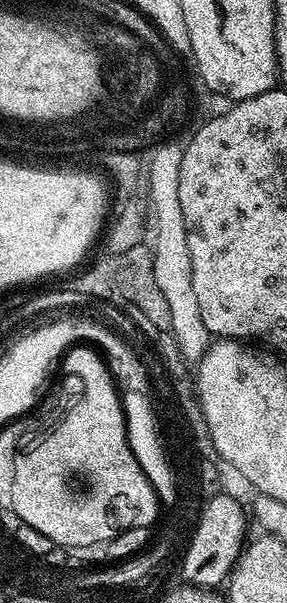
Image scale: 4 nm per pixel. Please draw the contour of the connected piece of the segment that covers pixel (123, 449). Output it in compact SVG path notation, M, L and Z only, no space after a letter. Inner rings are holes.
M83 356L85 382L88 384L83 395L76 398L73 411L67 414L58 425L54 436L32 457L24 457L20 461L20 469L16 469L16 515L24 524L48 536L56 547L68 550L72 545L89 545L104 537L112 537L116 529L124 529L129 523L142 524L143 521L154 521L157 516L158 498L152 489L134 451L128 442L125 425L122 397L117 391L107 364L102 363L99 356Z

